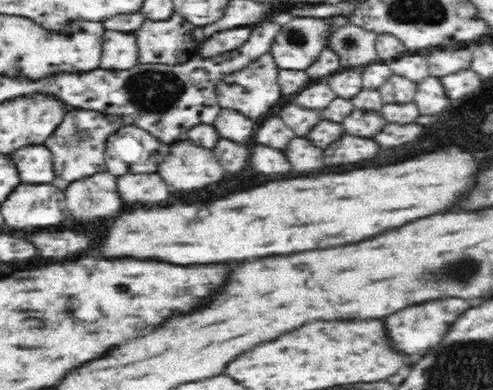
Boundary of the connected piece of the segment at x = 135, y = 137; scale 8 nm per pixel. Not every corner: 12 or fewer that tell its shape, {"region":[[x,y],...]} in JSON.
{"region":[[122,125],[105,145],[107,171],[158,172],[171,144]]}

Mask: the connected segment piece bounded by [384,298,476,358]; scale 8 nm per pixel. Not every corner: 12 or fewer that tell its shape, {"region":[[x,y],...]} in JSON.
{"region":[[432,300],[384,318],[390,348],[424,356],[476,300]]}

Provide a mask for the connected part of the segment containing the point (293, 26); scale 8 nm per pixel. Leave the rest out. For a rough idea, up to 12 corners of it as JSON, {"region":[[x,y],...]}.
{"region":[[292,18],[271,53],[307,70],[328,44],[326,18]]}

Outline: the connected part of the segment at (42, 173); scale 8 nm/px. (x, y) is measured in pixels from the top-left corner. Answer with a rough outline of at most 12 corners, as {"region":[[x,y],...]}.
{"region":[[44,144],[15,150],[22,183],[50,184],[52,151]]}

